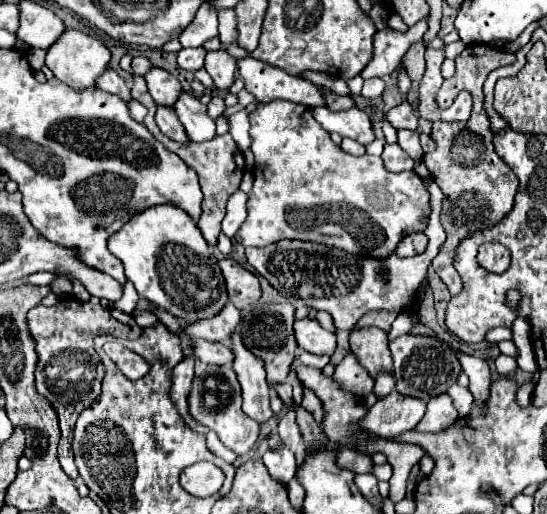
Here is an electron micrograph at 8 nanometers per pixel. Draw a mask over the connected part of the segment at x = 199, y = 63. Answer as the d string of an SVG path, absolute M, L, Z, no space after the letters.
M183 48L183 50L177 54L177 64L179 64L179 68L183 68L183 70L197 72L197 70L203 68L205 54L207 54L205 48Z

